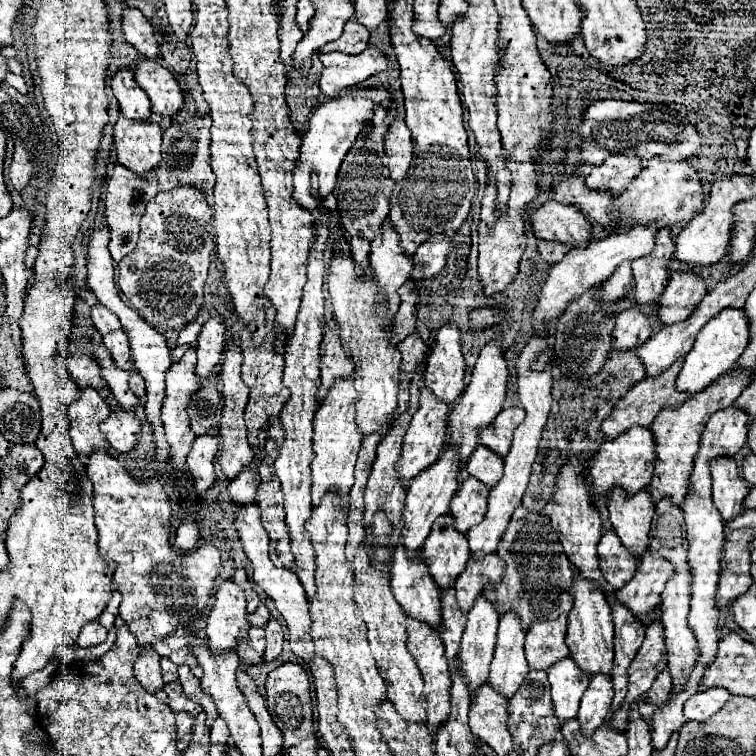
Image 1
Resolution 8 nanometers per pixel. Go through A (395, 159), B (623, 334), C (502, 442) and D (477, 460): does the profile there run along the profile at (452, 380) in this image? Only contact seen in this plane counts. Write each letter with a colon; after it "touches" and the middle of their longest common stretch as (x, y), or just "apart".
A: apart
B: apart
C: apart
D: apart

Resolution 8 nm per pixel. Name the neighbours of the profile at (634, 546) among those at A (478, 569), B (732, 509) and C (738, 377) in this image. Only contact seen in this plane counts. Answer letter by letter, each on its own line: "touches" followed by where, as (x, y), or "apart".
A: apart
B: apart
C: touches (651, 495)

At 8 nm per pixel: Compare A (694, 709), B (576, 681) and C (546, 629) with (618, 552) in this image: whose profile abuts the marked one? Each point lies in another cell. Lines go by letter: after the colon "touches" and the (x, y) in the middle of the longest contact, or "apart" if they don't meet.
A: apart
B: apart
C: apart

